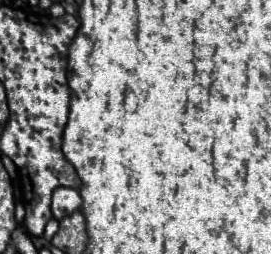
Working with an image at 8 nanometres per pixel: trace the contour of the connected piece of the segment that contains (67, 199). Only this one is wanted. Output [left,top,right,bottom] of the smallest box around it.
[52,188,82,220]

